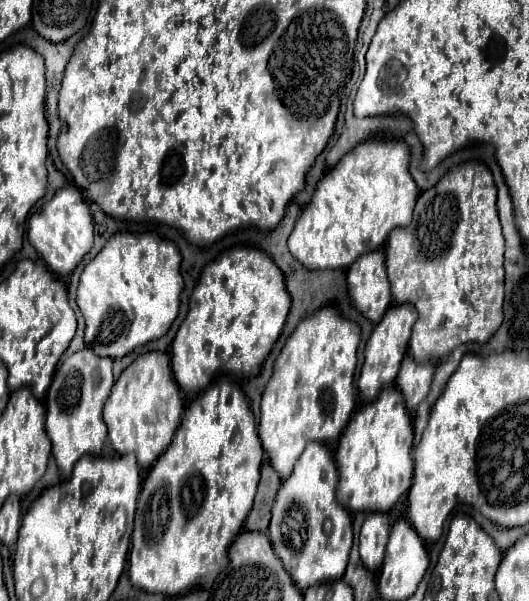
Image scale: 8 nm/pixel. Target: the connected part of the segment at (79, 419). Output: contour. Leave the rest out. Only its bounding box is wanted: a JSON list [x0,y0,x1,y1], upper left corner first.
[46,349,114,481]

